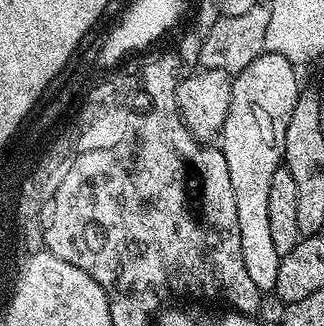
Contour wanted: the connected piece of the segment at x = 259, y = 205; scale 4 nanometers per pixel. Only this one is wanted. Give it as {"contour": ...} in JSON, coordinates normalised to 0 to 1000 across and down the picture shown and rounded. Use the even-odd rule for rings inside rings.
{"contour":[[[818,156],[806,175],[784,181],[759,209],[716,239],[716,301],[710,304],[710,340],[698,353],[698,377],[685,399],[685,454],[698,475],[698,512],[710,512],[710,561],[722,574],[722,623],[735,635],[735,709],[747,721],[747,794],[759,804],[759,831],[772,844],[772,859],[784,880],[806,893],[849,890],[852,859],[858,856],[858,819],[864,816],[864,785],[858,770],[846,770],[846,742],[833,736],[833,644],[821,638],[821,623],[833,623],[833,549],[846,549],[846,525],[870,512],[877,488],[877,442],[883,439],[883,390],[895,380],[895,350],[907,340],[914,307],[926,301],[932,264],[914,252],[917,202],[898,199],[870,169]]]}

